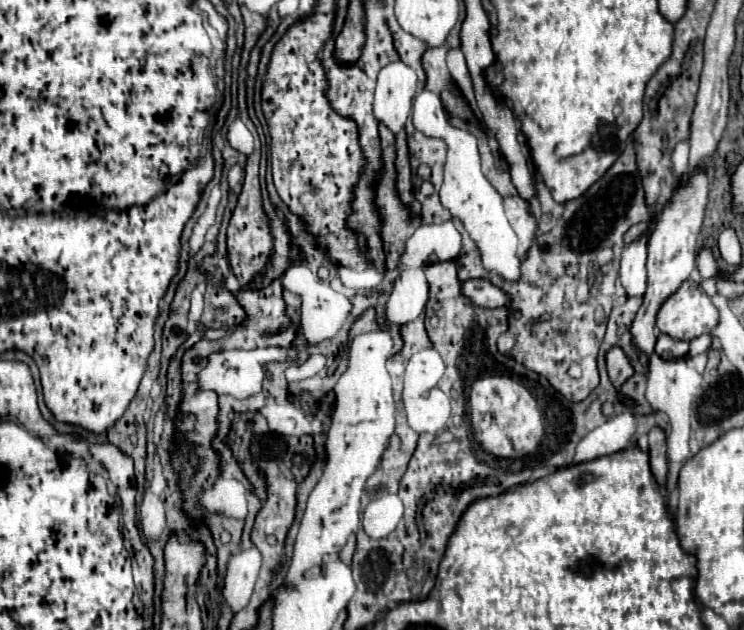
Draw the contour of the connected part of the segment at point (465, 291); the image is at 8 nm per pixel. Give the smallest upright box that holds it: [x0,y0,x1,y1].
[462,279,508,307]

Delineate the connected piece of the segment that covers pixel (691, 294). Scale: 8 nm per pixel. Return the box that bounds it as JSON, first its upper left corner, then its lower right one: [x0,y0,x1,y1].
[656,279,718,341]

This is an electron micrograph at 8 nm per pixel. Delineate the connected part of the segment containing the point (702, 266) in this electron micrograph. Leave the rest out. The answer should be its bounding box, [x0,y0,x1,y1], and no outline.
[698,249,720,279]

